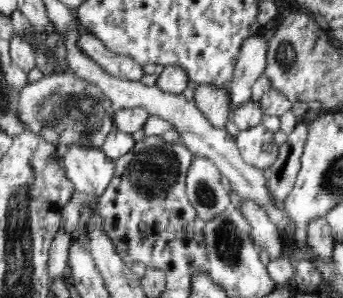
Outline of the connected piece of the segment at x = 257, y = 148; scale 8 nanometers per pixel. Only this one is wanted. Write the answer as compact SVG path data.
M262 123L239 131L235 143L247 166L264 170L276 162L279 146L274 140L274 133Z

